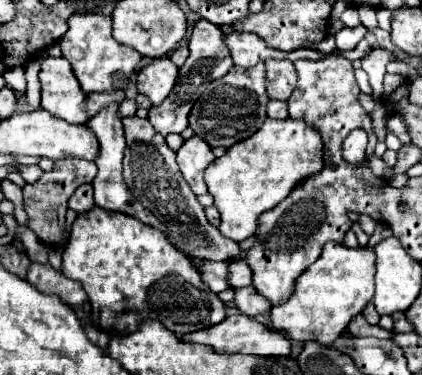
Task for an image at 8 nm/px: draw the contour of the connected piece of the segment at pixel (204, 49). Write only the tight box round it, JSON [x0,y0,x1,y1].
[147,18,233,136]

